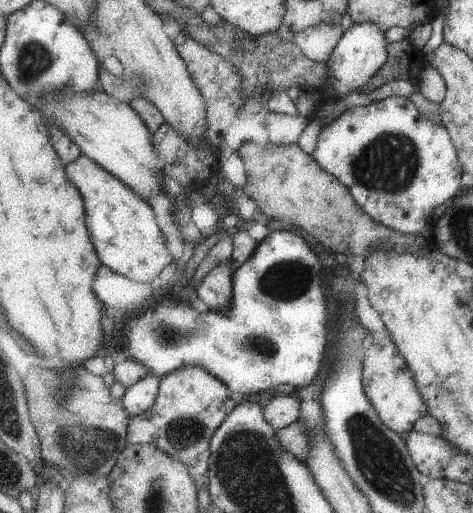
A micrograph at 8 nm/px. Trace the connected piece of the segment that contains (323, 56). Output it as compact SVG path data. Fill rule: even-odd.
M324 21L304 31L294 32L293 41L309 59L326 64L332 58L333 51L344 33L338 23Z

